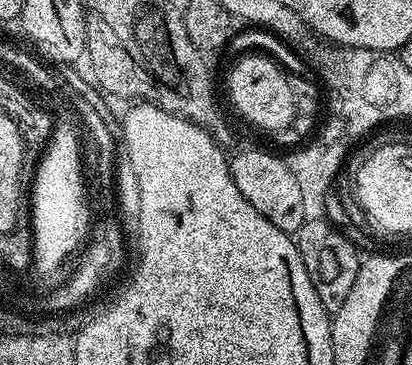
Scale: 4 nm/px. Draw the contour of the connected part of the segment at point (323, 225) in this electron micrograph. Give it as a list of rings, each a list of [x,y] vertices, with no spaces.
[[[327,217],[320,219],[305,218],[302,228],[296,231],[294,241],[300,250],[300,265],[306,268],[306,276],[310,276],[310,284],[314,284],[314,292],[318,292],[318,300],[322,300],[322,308],[329,315],[336,314],[338,308],[350,296],[350,288],[354,288],[354,280],[358,280],[361,251],[356,245],[337,230]]]

